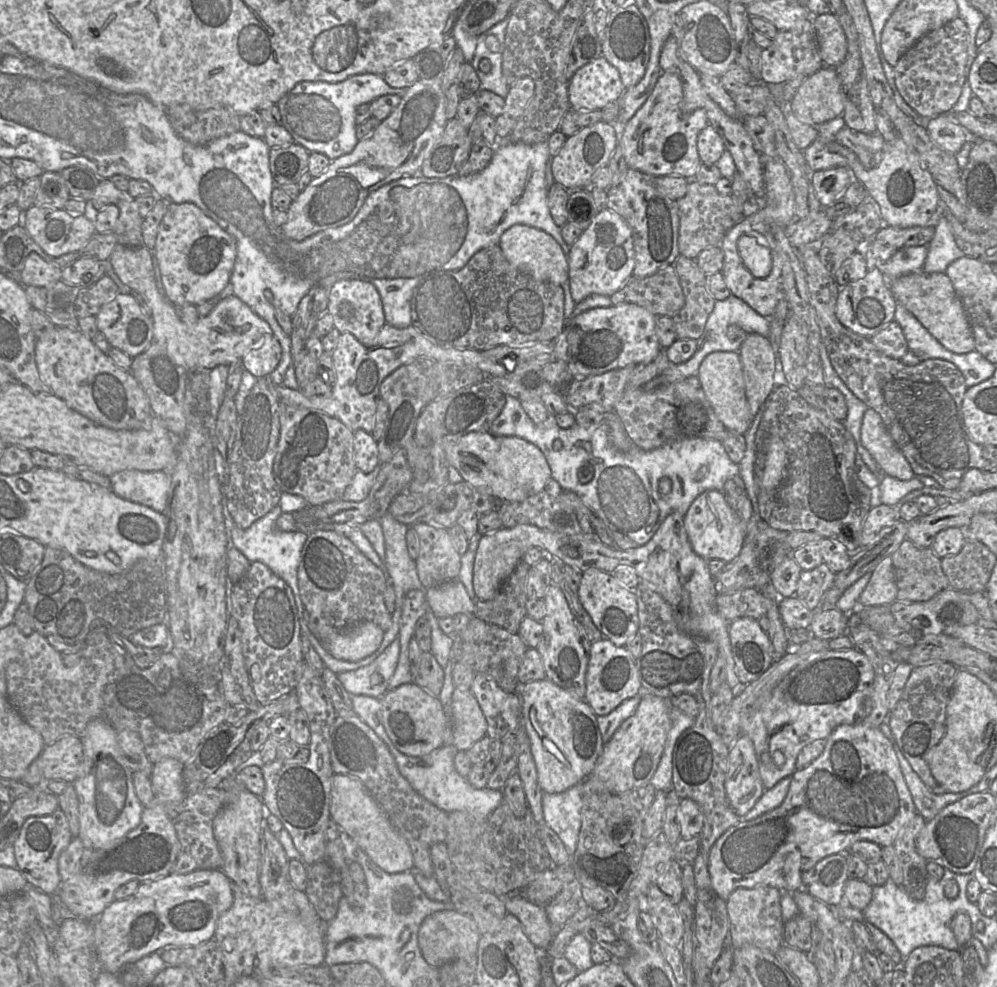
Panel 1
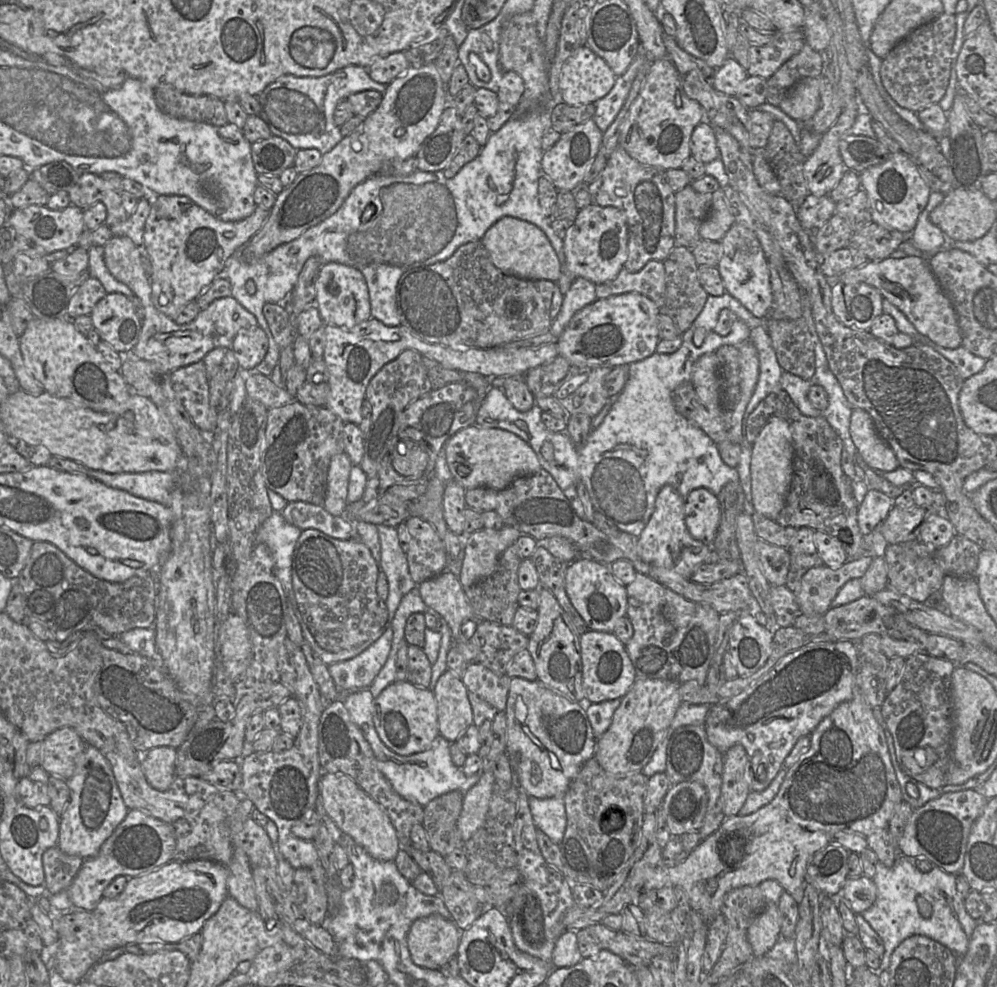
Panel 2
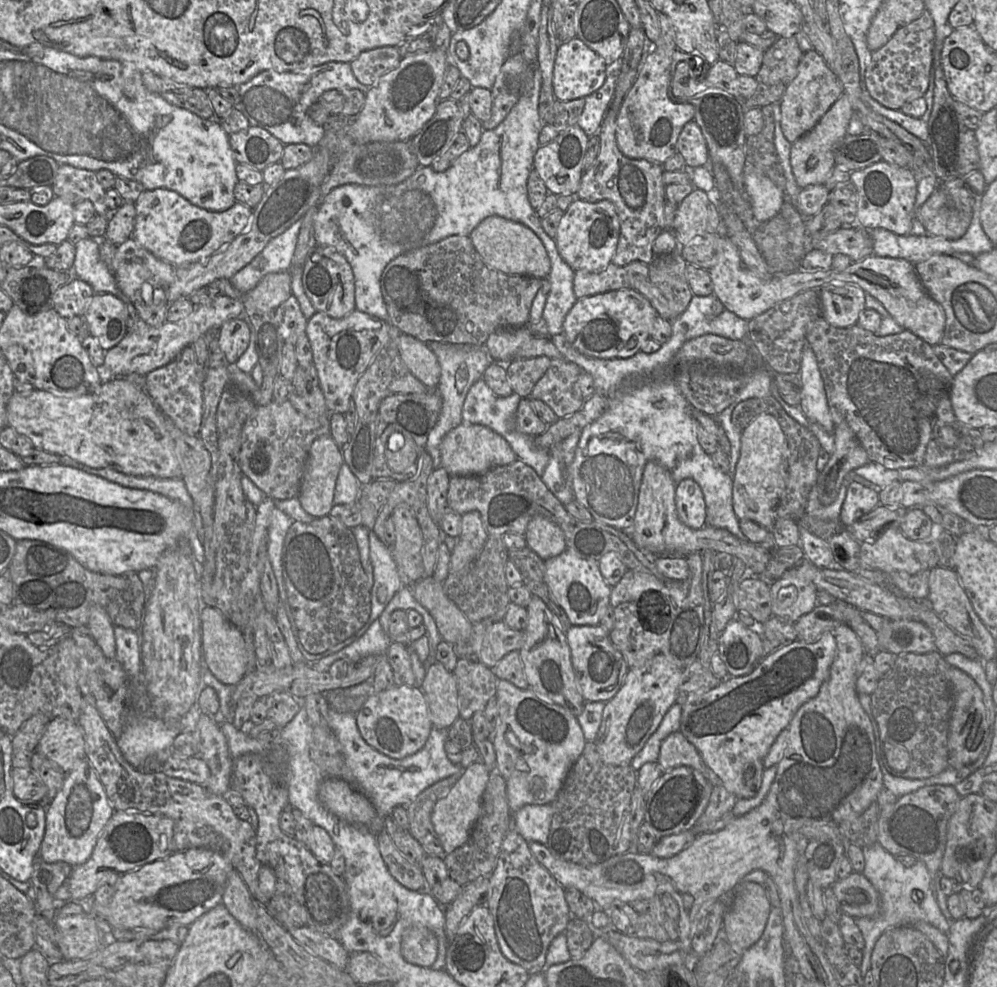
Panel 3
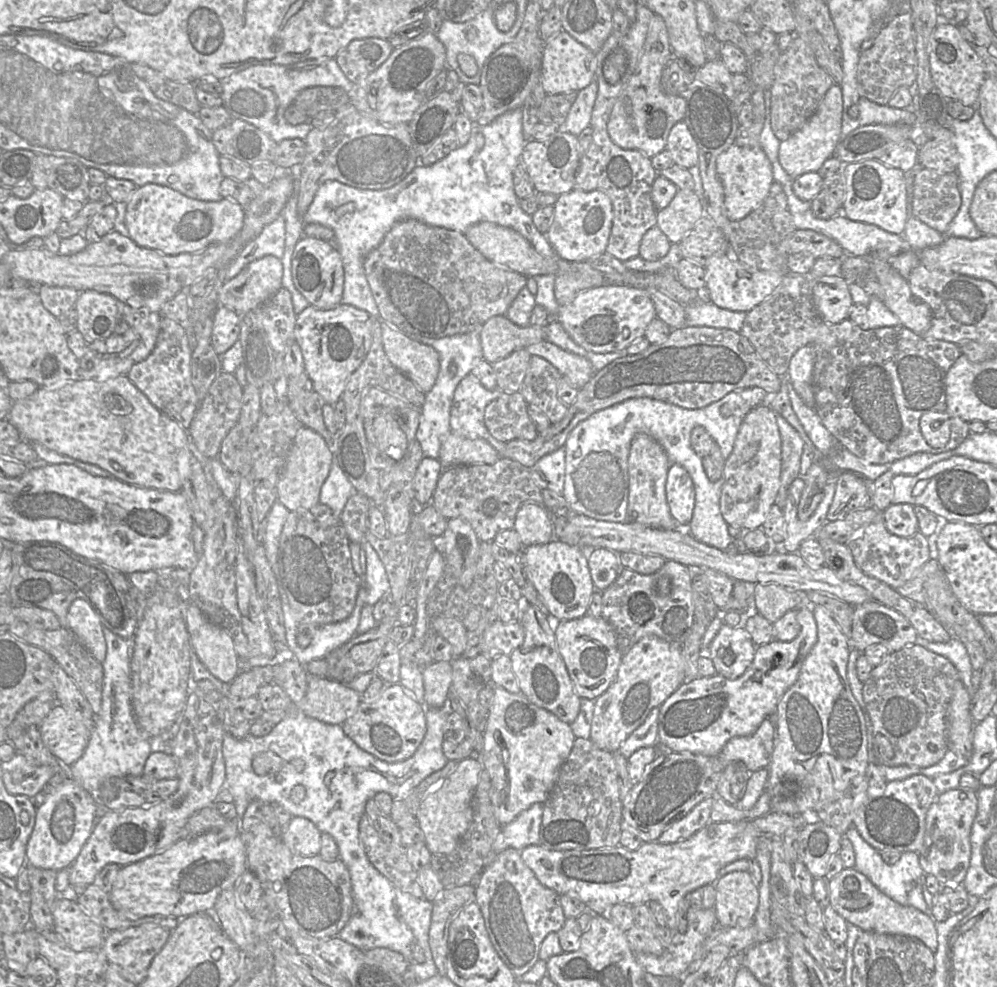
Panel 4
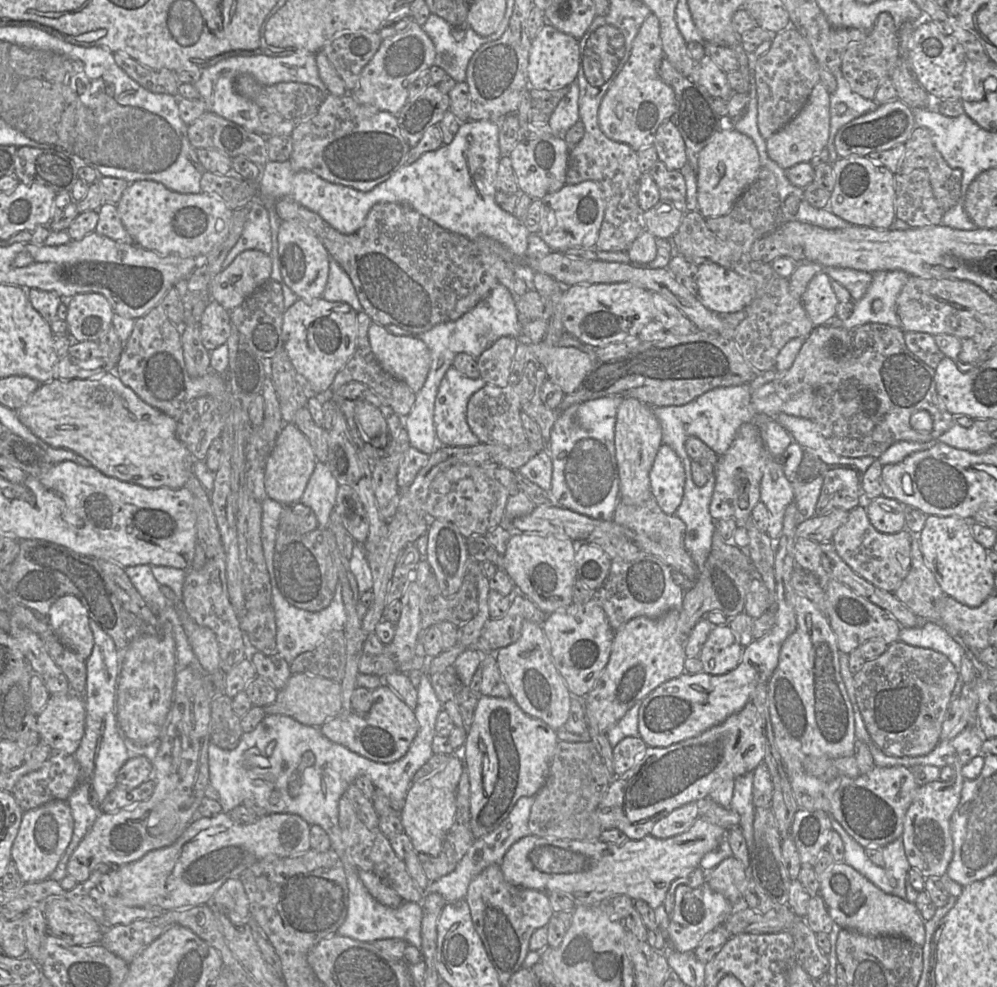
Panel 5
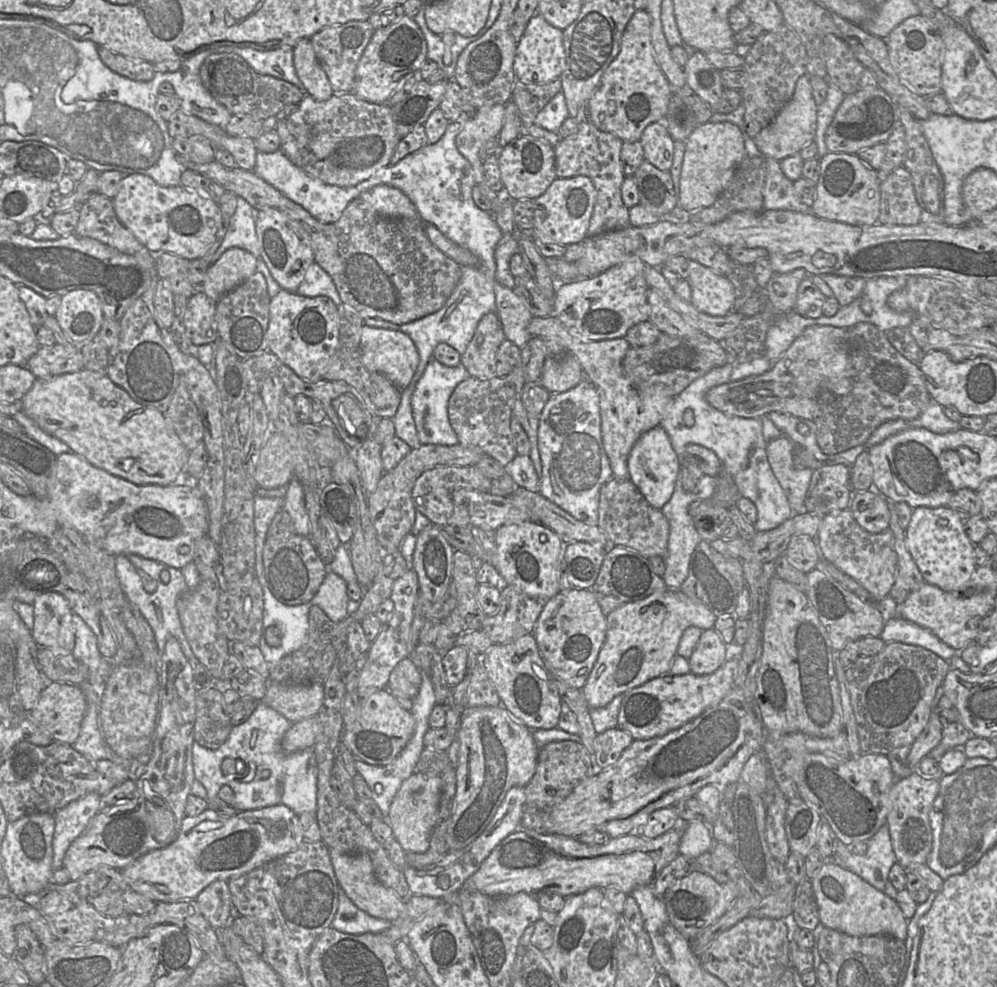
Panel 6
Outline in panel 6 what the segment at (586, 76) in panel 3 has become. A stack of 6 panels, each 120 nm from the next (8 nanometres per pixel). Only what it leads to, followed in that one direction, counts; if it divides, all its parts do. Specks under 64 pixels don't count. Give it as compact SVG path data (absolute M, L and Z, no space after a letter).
M536 13L529 19L522 37L517 42L513 64L516 78L530 84L547 84L560 79L565 66L563 30L552 26L541 15Z

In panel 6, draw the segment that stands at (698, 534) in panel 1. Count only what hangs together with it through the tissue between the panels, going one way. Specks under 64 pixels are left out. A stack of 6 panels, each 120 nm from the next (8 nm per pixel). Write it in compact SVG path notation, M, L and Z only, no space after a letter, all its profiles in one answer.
M661 425L643 433L634 444L627 460L629 480L648 503L657 510L670 500L680 471L680 460L670 438Z

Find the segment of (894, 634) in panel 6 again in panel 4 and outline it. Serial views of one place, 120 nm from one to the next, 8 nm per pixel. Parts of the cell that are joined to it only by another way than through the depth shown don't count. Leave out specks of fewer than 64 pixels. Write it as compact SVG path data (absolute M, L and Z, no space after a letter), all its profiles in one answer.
M918 637L915 644L947 658L958 671L959 679L970 693L971 698L974 696L972 684L972 673L974 670L966 648L958 638L952 637L947 642L930 642Z

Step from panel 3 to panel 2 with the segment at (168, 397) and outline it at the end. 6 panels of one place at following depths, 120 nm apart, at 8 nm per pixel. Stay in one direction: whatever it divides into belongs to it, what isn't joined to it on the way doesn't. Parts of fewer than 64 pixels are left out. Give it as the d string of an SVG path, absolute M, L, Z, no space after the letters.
M203 361L170 373L172 388L193 423L201 431L214 432L217 413L209 402L208 375Z

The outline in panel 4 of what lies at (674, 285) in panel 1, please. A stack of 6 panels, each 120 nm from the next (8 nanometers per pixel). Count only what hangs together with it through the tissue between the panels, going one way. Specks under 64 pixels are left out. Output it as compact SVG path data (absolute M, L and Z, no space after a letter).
M571 262L567 272L556 276L554 295L558 304L565 306L580 292L605 284L610 284L606 276L588 262Z

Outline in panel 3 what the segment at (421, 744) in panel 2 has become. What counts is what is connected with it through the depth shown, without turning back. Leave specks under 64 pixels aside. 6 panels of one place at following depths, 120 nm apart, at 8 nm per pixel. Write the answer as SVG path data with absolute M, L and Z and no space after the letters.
M393 686L369 695L356 713L356 723L365 742L392 759L403 759L417 753L433 728L424 693L416 686Z

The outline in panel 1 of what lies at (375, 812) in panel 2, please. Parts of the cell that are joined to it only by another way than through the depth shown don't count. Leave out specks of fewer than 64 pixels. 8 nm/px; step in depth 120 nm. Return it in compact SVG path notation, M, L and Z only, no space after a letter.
M334 773L331 781L330 817L383 871L395 874L410 872L414 868L409 844L357 777Z

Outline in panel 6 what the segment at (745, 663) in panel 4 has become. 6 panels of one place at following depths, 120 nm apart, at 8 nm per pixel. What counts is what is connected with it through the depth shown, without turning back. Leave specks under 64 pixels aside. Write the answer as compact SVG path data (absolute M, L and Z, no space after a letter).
M714 628L702 631L688 662L690 673L696 675L711 674L726 662L726 643Z

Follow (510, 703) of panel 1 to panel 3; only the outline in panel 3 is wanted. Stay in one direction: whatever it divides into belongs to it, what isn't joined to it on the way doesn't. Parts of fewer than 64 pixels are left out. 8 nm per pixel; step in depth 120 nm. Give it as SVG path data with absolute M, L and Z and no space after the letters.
M463 658L458 659L453 675L457 682L460 718L470 722L473 714L483 711L488 701L496 696L499 679L479 661Z

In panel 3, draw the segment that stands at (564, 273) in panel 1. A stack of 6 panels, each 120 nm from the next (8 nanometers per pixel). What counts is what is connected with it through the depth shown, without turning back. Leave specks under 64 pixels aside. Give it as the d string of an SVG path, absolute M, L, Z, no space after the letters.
M489 216L469 235L483 262L504 274L546 279L551 270L550 258L538 236L525 225L500 216Z

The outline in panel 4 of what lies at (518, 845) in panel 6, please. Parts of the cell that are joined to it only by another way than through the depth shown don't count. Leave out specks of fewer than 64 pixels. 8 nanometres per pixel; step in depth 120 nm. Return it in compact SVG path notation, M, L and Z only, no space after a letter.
M747 820L709 822L687 840L672 844L645 842L636 850L615 846L591 850L555 851L539 844L529 845L520 852L522 860L534 872L541 884L559 895L566 894L578 898L592 914L607 912L615 904L635 906L648 902L658 902L666 910L666 926L679 933L684 933L687 929L686 912L690 906L687 895L702 886L714 885L720 877L721 869L728 864L741 859L755 860L760 835L760 832Z

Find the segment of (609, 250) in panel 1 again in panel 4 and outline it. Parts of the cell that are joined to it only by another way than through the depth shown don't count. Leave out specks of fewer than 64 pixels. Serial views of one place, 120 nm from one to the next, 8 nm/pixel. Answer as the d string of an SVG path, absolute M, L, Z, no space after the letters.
M575 188L559 195L553 208L553 220L545 236L559 258L569 262L587 262L606 252L613 211L611 200L604 192L585 192Z

